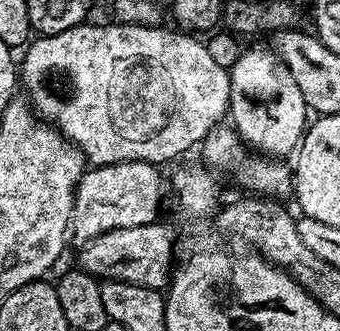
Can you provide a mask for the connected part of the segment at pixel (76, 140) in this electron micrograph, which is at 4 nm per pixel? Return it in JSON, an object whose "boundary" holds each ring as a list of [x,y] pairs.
{"boundary":[[[92,23],[33,39],[18,64],[19,83],[23,91],[28,91],[27,99],[39,119],[54,126],[69,144],[79,148],[89,165],[141,160],[164,166],[167,160],[178,159],[195,144],[203,145],[213,128],[223,121],[220,119],[229,115],[232,77],[229,69],[215,64],[203,39],[184,30],[171,32],[165,26]]]}

